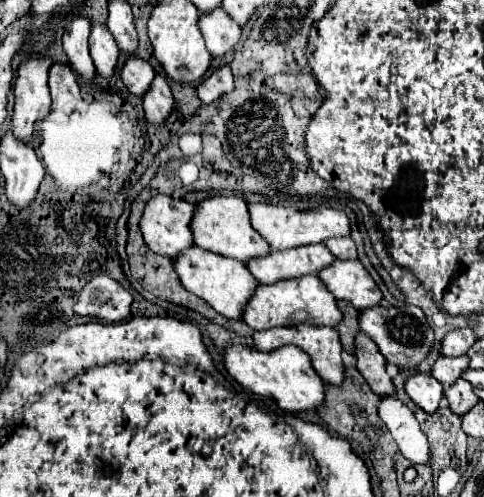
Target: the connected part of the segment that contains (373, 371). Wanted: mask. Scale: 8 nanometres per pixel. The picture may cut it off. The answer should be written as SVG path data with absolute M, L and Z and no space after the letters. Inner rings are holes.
M356 334L356 368L368 382L368 386L378 394L378 396L392 396L394 394L394 384L392 378L386 372L386 360L382 358L378 346L366 336L366 334Z

